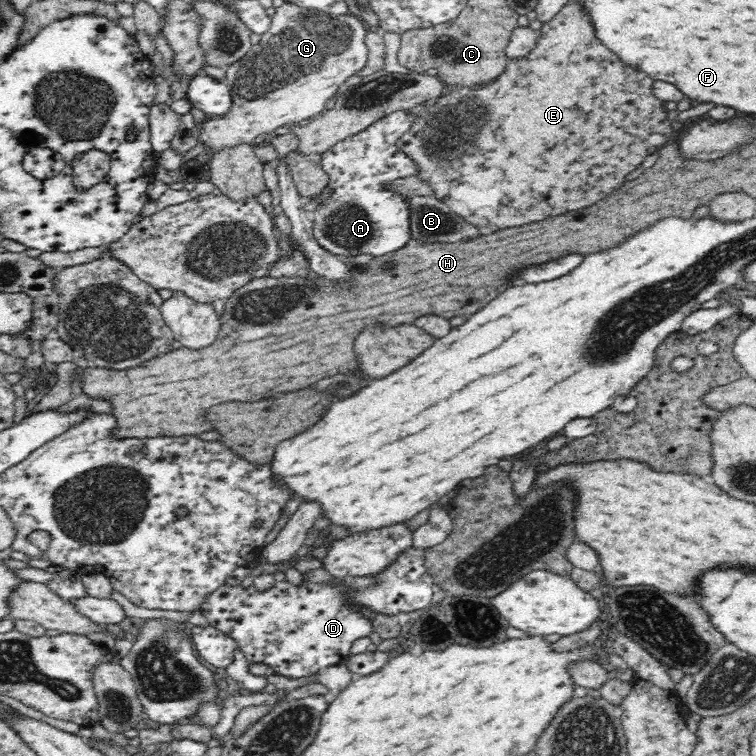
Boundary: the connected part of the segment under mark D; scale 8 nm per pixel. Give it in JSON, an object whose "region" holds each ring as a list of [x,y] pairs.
{"region":[[[410,546],[376,575],[352,576],[345,577],[344,580],[320,583],[302,580],[300,585],[294,585],[290,581],[275,582],[266,591],[260,591],[253,585],[248,589],[242,588],[241,585],[224,584],[206,596],[199,612],[212,626],[237,643],[249,663],[266,664],[277,674],[288,678],[304,678],[316,674],[320,668],[346,664],[355,641],[366,639],[376,631],[374,620],[371,618],[373,615],[396,616],[400,612],[416,612],[429,608],[432,605],[435,583],[424,561],[425,549]]]}

